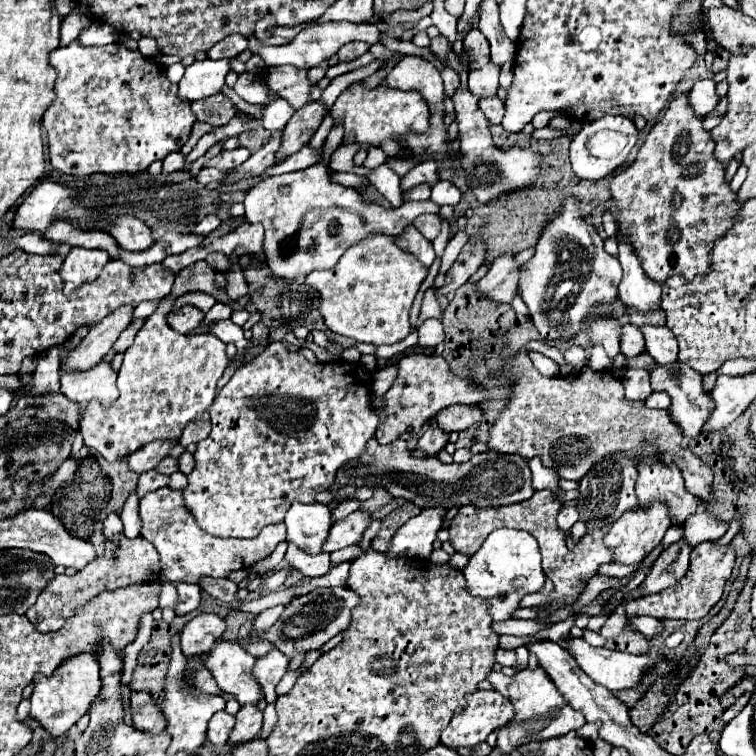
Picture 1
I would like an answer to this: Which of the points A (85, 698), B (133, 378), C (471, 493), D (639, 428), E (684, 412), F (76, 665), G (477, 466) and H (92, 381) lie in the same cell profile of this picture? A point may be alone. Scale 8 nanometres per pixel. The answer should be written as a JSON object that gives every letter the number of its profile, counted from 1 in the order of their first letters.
{"A":1,"B":2,"C":3,"D":4,"E":5,"F":1,"G":3,"H":6}

